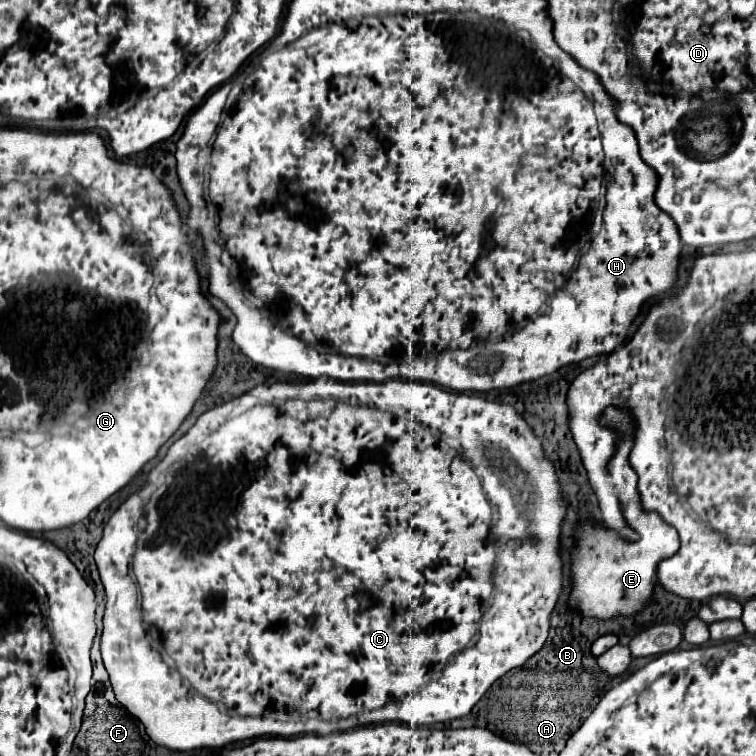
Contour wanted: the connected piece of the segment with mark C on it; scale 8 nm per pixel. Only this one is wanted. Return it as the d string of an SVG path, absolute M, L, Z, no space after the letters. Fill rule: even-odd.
M319 377L319 378L317 378L317 379L314 379L314 380L311 380L311 381L305 381L305 382L298 382L298 383L292 383L292 382L275 382L275 383L273 383L273 384L260 384L260 385L258 385L258 386L257 386L257 387L255 387L255 388L253 388L253 389L252 389L252 390L250 390L250 391L248 391L248 392L246 392L246 393L245 393L245 394L243 394L243 395L241 395L241 396L239 396L239 397L236 397L236 398L233 398L233 399L232 399L232 400L230 400L230 401L228 401L228 402L225 402L225 403L223 403L223 404L221 404L221 405L218 405L218 406L215 406L215 407L213 407L213 408L211 408L211 410L209 410L209 412L205 412L205 414L203 414L203 416L199 416L199 418L197 418L197 422L195 422L195 424L194 424L194 425L193 425L193 426L192 426L192 427L191 427L191 428L190 428L190 429L189 429L189 430L188 430L188 431L187 431L187 433L186 433L186 434L185 434L185 435L183 435L183 436L182 436L182 437L181 437L181 438L179 438L179 440L175 440L175 446L173 446L173 448L171 448L171 446L169 446L169 450L173 450L173 452L169 452L169 456L167 456L167 474L165 474L165 486L167 486L167 490L165 490L165 492L163 492L163 494L161 494L161 498L159 498L159 502L157 502L157 506L155 506L155 508L157 508L157 514L159 514L159 526L157 526L157 532L155 532L155 534L153 534L153 536L151 536L151 538L149 538L149 540L141 540L141 542L139 542L139 544L137 544L137 536L135 536L135 534L137 534L137 520L139 520L139 518L141 518L141 512L143 512L143 506L145 506L145 500L143 500L143 498L141 498L141 496L139 496L139 494L133 494L133 496L129 496L129 498L127 498L127 500L125 500L125 502L123 502L123 504L121 504L121 506L119 506L119 508L117 508L117 510L115 510L115 514L113 514L113 516L111 516L111 518L109 518L109 522L107 522L107 524L105 524L105 530L103 530L103 538L101 538L101 542L99 542L99 544L97 544L97 550L95 550L95 562L97 562L97 568L101 568L101 582L103 582L103 586L105 586L105 594L107 594L107 610L105 610L105 618L103 618L103 636L101 636L101 656L103 656L103 664L105 664L105 668L107 668L107 672L109 672L109 678L111 678L111 686L113 686L113 692L115 692L115 698L117 698L117 702L119 702L119 704L123 704L123 706L125 706L125 708L127 708L127 710L129 710L129 712L131 712L131 714L133 714L133 716L135 716L135 718L137 718L137 720L139 720L139 722L141 722L141 724L143 724L143 726L145 726L145 732L147 732L147 734L149 734L149 738L151 738L151 740L153 740L153 742L157 742L157 744L159 744L159 746L165 746L165 748L168 748L168 749L170 749L170 750L174 750L174 751L181 751L181 752L187 752L187 751L195 751L195 750L197 750L197 749L201 749L201 748L223 748L223 746L227 746L227 744L233 744L233 742L239 742L239 740L247 740L247 738L257 738L257 736L285 736L285 738L287 738L287 736L293 736L293 730L295 730L295 724L297 724L297 732L295 732L295 734L303 734L303 732L315 732L315 734L329 734L329 732L335 732L335 730L347 730L347 728L355 728L355 726L365 726L365 724L379 724L379 722L405 722L405 724L409 724L409 726L411 726L411 727L412 727L412 728L415 728L415 727L418 727L418 726L429 726L429 724L437 724L437 722L447 722L447 720L453 720L453 718L461 718L461 716L465 716L465 714L469 714L469 712L471 712L471 708L473 708L473 706L475 706L475 704L477 704L477 702L479 702L479 698L481 698L481 696L483 696L483 694L485 694L485 692L487 692L487 690L489 690L489 686L491 686L491 684L493 684L493 682L495 682L495 680L497 680L497 678L499 678L499 676L503 676L503 674L505 674L505 672L509 672L509 670L511 670L511 668L517 668L517 666L523 666L523 664L525 664L525 662L527 662L527 658L531 658L531 656L533 656L533 654L535 654L535 652L539 652L539 650L541 650L541 648L543 648L543 644L545 644L545 640L547 640L547 632L549 632L549 614L551 614L551 610L553 610L553 608L555 608L555 602L557 602L557 598L559 598L559 592L561 592L561 560L559 560L559 554L557 554L557 550L559 550L559 534L561 534L561 532L559 532L559 528L561 528L561 522L563 522L563 516L565 516L565 502L563 502L563 498L561 498L561 496L559 496L559 484L557 484L557 476L555 476L555 468L553 468L553 462L551 462L551 460L549 460L549 458L545 458L545 454L543 454L543 448L541 448L541 442L539 442L539 440L537 440L537 438L535 438L535 434L533 434L533 430L531 430L531 428L529 428L529 426L527 426L527 422L525 422L525 420L523 420L523 418L521 418L521 416L519 416L519 414L517 414L517 412L515 412L515 408L511 408L511 406L505 406L505 404L502 404L502 403L499 403L499 402L487 402L487 400L483 400L483 398L477 398L477 396L476 396L476 395L473 395L473 394L470 394L470 395L469 395L469 393L467 393L467 392L456 392L456 394L455 394L455 391L447 391L447 390L443 390L443 388L439 388L439 386L433 386L433 384L425 384L425 382L410 382L410 381L409 381L409 380L393 380L393 379L389 379L389 380L387 380L387 381L386 381L386 382L385 382L385 381L384 381L384 382L381 382L381 383L375 383L375 382L370 382L370 381L365 381L365 382L343 382L343 381L340 381L340 382L339 382L339 380L335 380L335 379L332 379L332 378L328 378L328 377ZM129 564L131 564L131 568L133 568L133 574L135 574L135 580L137 580L137 584L139 584L139 592L141 592L141 602L139 602L139 598L137 598L137 584L135 584L135 580L133 580L133 576L131 576L131 572L129 572ZM143 620L145 620L145 624L147 624L147 626L155 626L155 628L157 628L157 630L159 630L159 634L160 634L160 646L158 646L158 650L157 650L157 648L153 648L153 646L151 646L151 643L149 643L149 640L147 640L147 638L146 638L146 636L145 636L145 633L146 633L146 629L147 629L147 628L146 628L146 627L145 627L145 626L144 626L144 621L143 621ZM231 710L235 710L235 712L237 712L237 714L239 714L239 716L241 716L241 718L239 718L239 720L231 720Z

